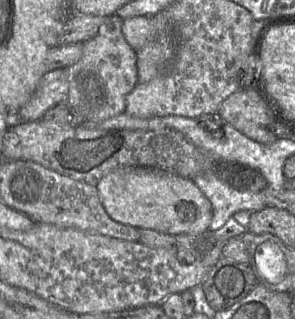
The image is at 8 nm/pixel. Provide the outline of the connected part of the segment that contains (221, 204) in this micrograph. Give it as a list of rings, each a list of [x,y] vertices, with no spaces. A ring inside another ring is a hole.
[[[200,174],[192,181],[212,205],[213,216],[208,232],[222,228],[233,216],[246,233],[252,212],[269,207],[258,193],[235,189],[212,174]]]

